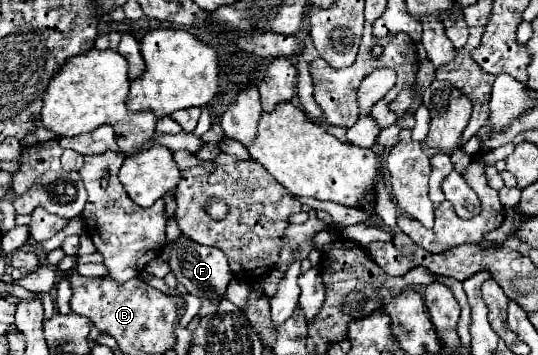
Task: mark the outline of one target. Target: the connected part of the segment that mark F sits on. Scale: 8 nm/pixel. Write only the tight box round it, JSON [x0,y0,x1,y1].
[164,236,232,314]

